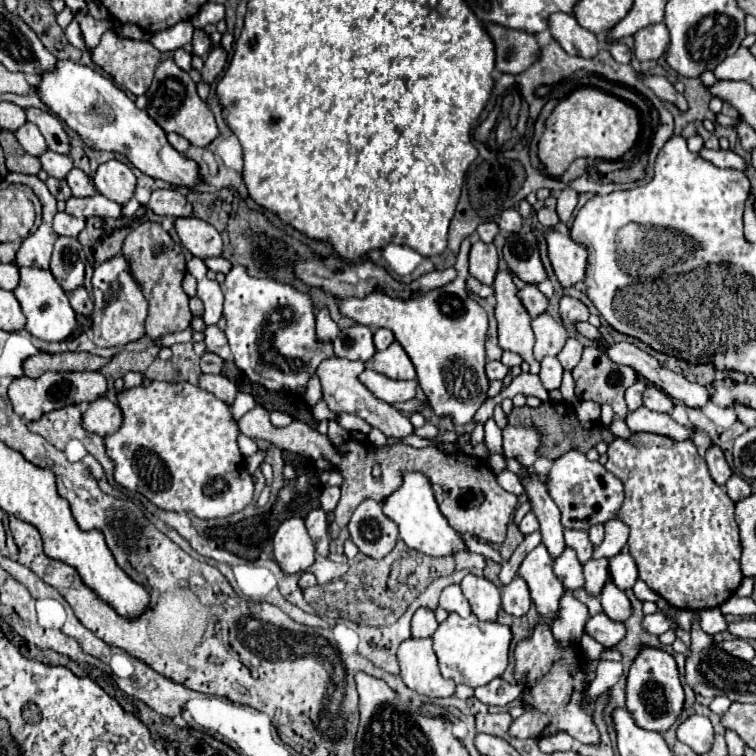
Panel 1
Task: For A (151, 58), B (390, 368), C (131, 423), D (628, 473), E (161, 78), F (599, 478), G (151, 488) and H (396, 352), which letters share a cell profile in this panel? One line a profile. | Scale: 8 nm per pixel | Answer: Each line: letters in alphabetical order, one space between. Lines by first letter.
A
B H
C G
D
E
F

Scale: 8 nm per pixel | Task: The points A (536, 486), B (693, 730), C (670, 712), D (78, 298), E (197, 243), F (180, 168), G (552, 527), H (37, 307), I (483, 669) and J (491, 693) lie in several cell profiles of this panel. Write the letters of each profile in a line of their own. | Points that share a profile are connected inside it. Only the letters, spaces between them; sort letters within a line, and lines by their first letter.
A G
B
C
D
E
F
H
I
J

